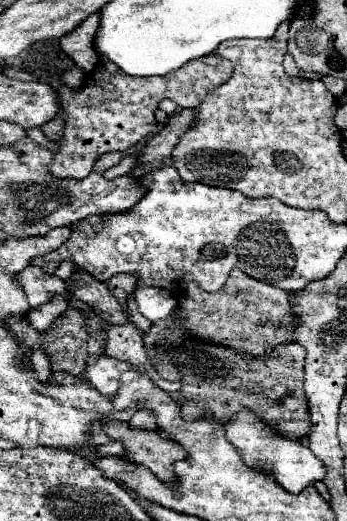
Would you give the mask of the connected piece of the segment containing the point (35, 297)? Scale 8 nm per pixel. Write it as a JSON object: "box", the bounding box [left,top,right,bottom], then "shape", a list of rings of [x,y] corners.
{"box":[16,265,70,307],"shape":[[[34,265],[20,271],[16,275],[16,281],[24,289],[30,307],[40,307],[40,305],[48,303],[50,299],[54,299],[56,295],[70,297],[68,295],[68,283],[64,283],[56,275],[44,273],[40,267],[34,267]]]}

